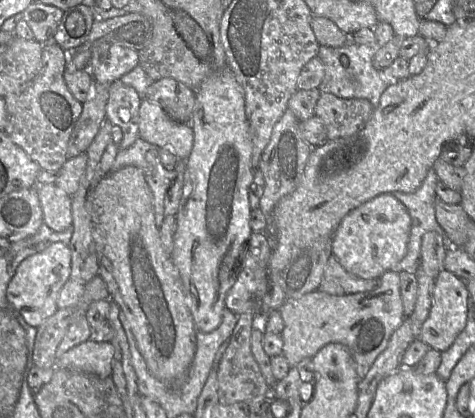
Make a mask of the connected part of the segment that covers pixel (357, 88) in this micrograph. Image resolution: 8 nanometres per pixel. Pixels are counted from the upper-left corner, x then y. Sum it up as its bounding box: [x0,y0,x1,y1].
[318,22,398,107]

